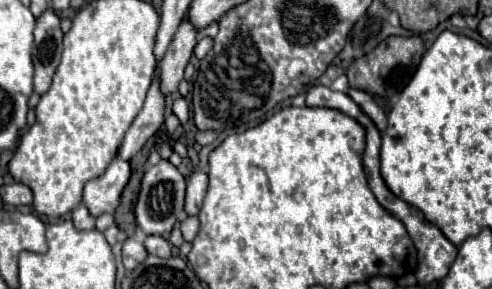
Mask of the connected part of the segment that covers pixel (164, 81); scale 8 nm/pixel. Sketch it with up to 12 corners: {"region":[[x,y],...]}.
{"region":[[183,21],[159,61],[159,89],[177,91],[197,31]]}

